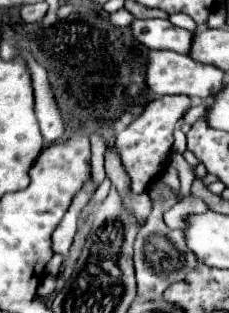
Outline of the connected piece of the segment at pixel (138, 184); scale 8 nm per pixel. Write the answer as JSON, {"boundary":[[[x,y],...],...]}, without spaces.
{"boundary":[[[164,95],[146,105],[146,111],[136,117],[124,131],[116,135],[116,149],[122,157],[122,165],[132,179],[132,191],[142,193],[148,185],[162,173],[166,159],[172,151],[174,131],[180,127],[180,119],[190,107],[190,97],[186,95]]]}

